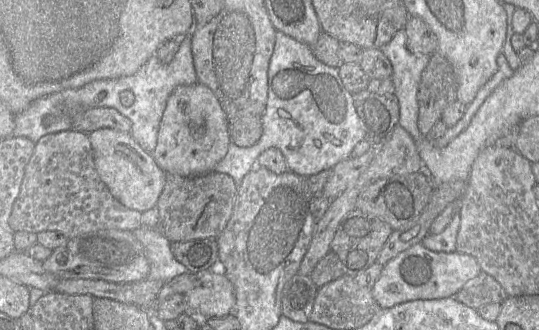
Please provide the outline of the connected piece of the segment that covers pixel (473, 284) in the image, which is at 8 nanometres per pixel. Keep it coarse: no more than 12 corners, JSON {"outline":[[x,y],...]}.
{"outline":[[483,271],[455,294],[474,309],[502,303],[501,284]]}

